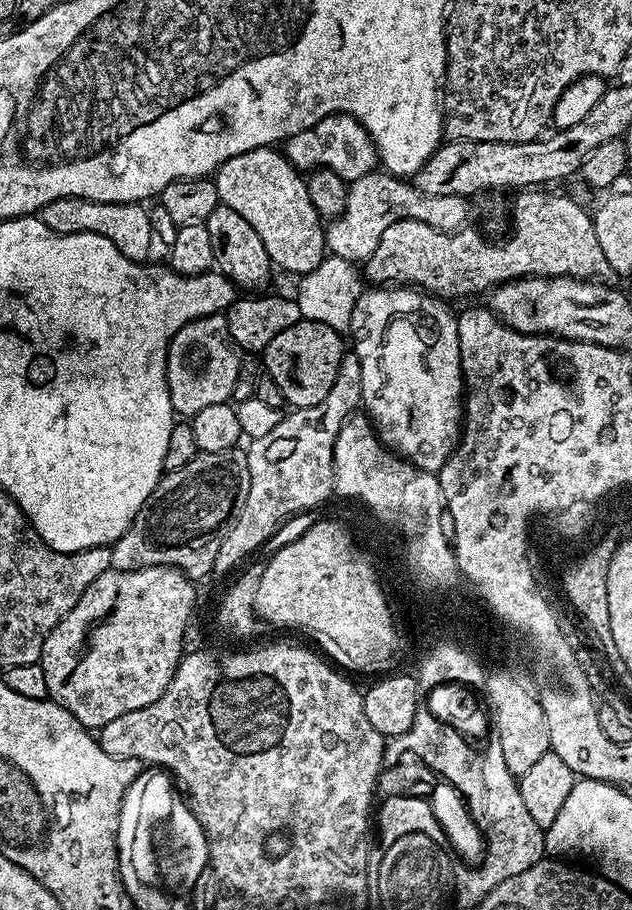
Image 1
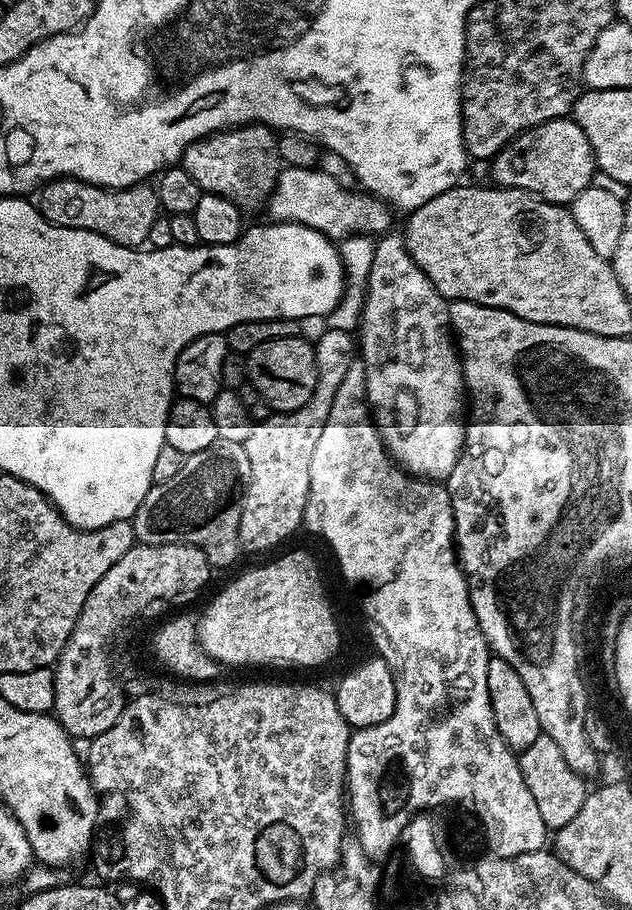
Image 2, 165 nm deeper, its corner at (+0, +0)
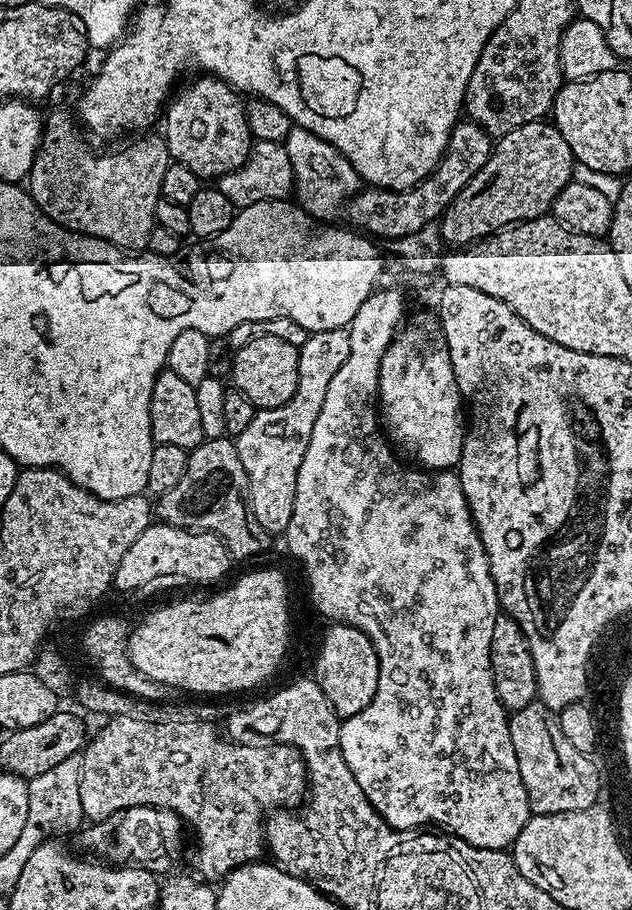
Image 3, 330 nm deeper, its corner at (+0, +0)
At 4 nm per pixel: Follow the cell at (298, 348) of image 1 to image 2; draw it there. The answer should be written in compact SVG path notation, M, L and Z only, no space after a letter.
M297 334L267 340L246 354L247 383L253 384L258 394L266 398L273 413L293 412L306 406L310 394L314 394L314 386L318 384L316 349L311 339L303 340L302 336Z

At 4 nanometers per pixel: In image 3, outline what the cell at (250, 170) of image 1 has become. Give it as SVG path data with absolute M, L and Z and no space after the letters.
M200 74L197 77L171 97L163 117L162 139L175 163L186 166L201 178L219 178L244 165L254 141L248 129L245 105L239 104L241 93L217 76Z

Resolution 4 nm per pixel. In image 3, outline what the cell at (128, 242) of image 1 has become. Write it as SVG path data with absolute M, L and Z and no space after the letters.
M56 112L47 117L42 132L40 151L32 164L30 195L42 209L45 217L56 221L68 230L75 230L86 236L96 236L107 240L121 250L140 250L147 245L148 232L154 226L156 201L161 199L160 187L166 174L170 157L168 146L159 135L149 140L140 140L121 152L112 152L109 156L91 156L80 141L80 132L76 129L75 119L67 120L62 113Z

